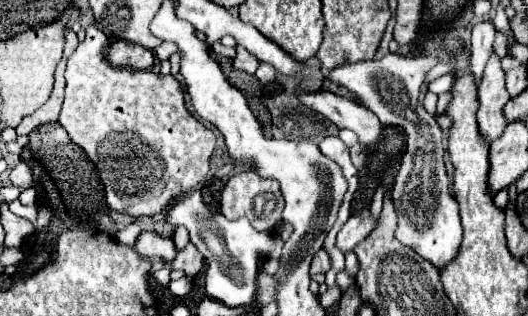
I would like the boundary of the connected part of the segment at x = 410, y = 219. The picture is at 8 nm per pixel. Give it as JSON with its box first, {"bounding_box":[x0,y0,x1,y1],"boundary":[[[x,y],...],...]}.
{"bounding_box":[330,53,462,271],"boundary":[[[388,53],[378,61],[360,61],[354,65],[338,67],[330,73],[330,81],[344,85],[356,93],[358,99],[380,119],[382,125],[398,125],[408,135],[408,147],[402,157],[400,171],[394,183],[394,205],[398,227],[394,237],[412,247],[420,257],[430,261],[442,271],[452,259],[456,259],[462,243],[462,225],[458,215],[458,203],[450,189],[450,179],[444,167],[442,131],[436,119],[418,105],[420,85],[426,81],[428,71],[440,61],[439,56],[404,57]]]}

